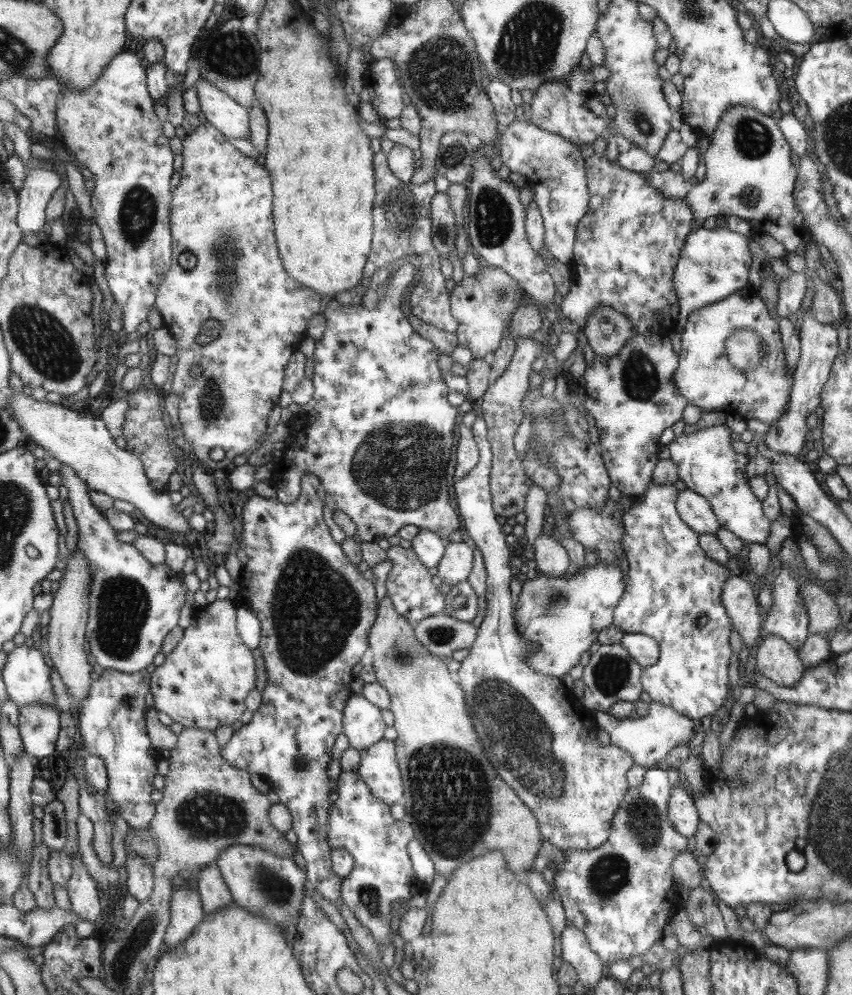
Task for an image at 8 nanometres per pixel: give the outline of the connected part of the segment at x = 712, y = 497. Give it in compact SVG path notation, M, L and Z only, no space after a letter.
M727 424L707 426L694 433L675 437L668 445L671 459L678 466L678 476L688 489L700 493L708 500L720 526L744 542L766 544L770 536L771 521L762 511L762 501L750 492L744 468L751 454L737 453L730 448L732 430Z

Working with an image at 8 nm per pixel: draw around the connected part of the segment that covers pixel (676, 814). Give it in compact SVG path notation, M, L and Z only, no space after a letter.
M679 785L670 792L669 819L681 836L695 836L698 828L699 812L689 790Z

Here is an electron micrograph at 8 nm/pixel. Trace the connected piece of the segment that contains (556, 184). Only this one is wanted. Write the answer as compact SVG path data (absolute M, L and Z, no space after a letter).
M518 121L501 126L496 142L503 165L511 172L520 172L534 192L534 203L544 216L545 246L561 264L569 265L573 258L578 224L583 220L589 203L585 159L579 146L548 132L528 121Z

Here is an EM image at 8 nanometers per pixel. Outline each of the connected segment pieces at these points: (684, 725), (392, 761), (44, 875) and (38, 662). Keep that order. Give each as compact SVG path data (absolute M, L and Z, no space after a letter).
M659 703L650 704L648 713L640 718L617 718L609 713L595 712L598 727L602 728L611 739L611 745L624 749L636 761L637 766L646 770L656 766L658 760L662 760L670 750L691 741L694 736L693 720L675 712L671 707Z
M380 740L367 750L360 751L360 755L358 774L378 799L392 806L405 796L395 742Z
M44 842L42 845L35 843L36 855L32 860L31 873L29 874L29 887L37 896L40 907L56 907L56 890L54 890L54 880L50 872L50 859L52 848Z
M25 644L16 646L9 655L2 676L9 696L21 708L30 704L46 704L58 709L52 668L42 649Z

